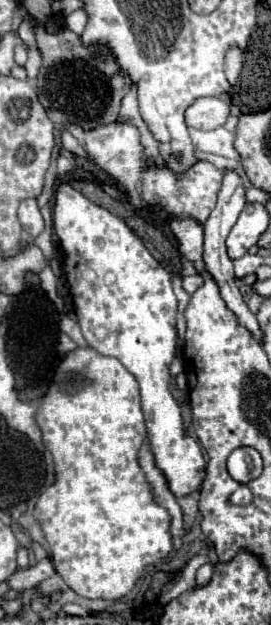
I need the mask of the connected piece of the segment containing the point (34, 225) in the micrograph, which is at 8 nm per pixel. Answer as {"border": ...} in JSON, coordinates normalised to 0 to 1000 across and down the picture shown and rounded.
{"border":[[[129,318],[77,322],[77,328],[70,328],[70,354],[77,354],[77,363],[114,379],[137,379],[159,370],[166,357],[159,357],[159,347],[151,347],[151,338],[144,338]]]}

